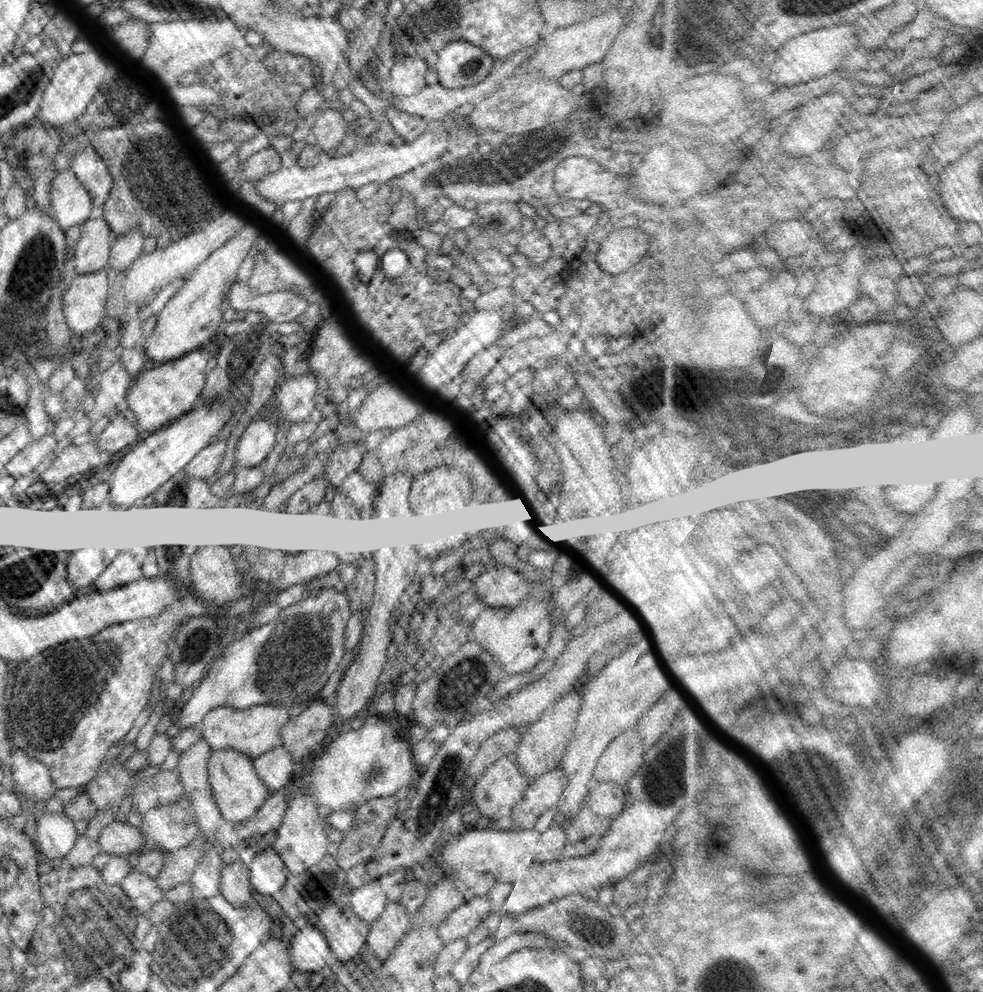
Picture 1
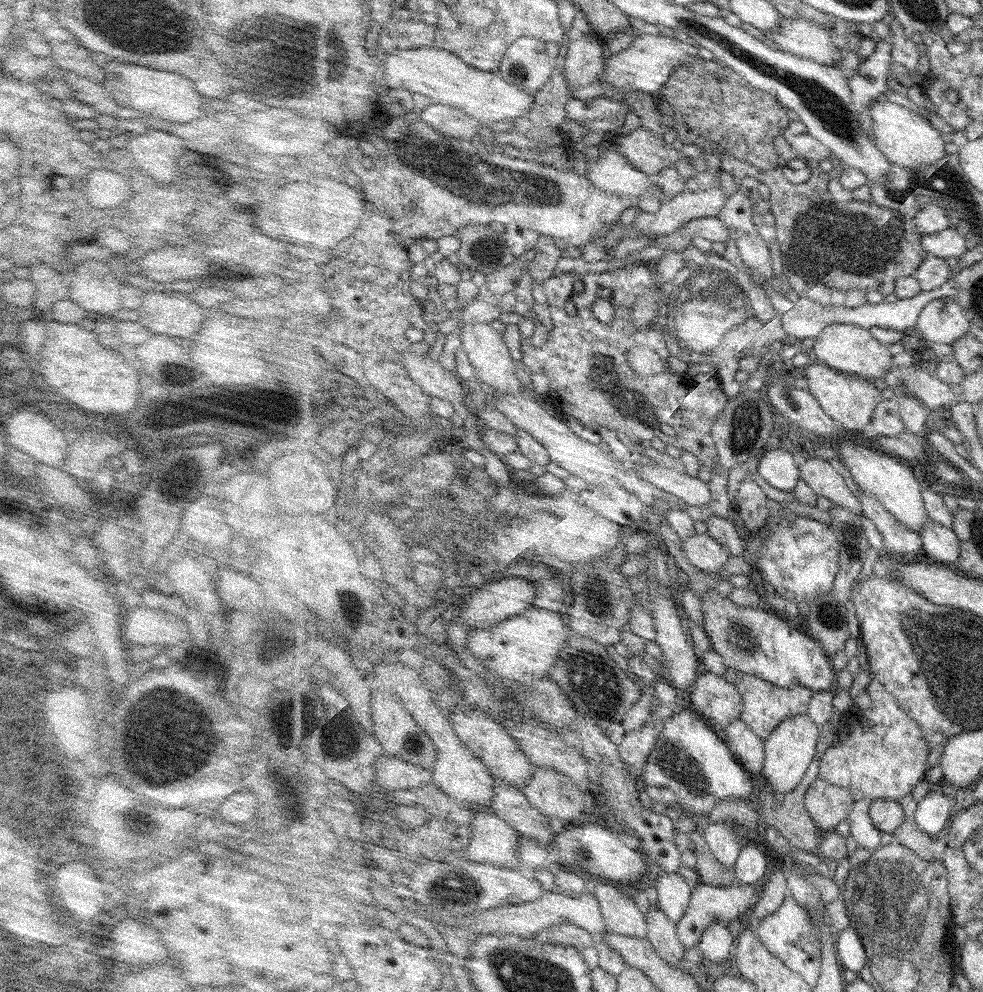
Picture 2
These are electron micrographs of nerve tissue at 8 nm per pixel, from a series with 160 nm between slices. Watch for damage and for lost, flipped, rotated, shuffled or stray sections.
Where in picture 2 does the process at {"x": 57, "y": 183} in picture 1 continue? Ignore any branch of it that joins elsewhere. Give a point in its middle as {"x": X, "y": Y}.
{"x": 947, "y": 244}

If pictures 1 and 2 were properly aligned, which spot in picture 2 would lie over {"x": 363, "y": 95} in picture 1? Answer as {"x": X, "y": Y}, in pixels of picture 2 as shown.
{"x": 613, "y": 103}

